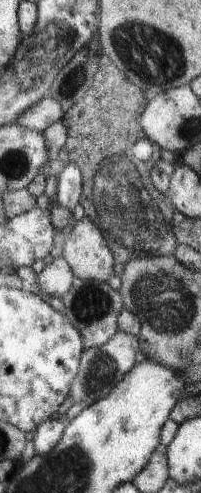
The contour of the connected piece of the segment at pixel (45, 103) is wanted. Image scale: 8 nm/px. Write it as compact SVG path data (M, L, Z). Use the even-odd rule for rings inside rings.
M47 96L42 99L40 103L37 103L36 106L30 107L30 109L18 119L18 124L45 133L51 125L64 119L65 112L60 101L56 101L56 99Z

